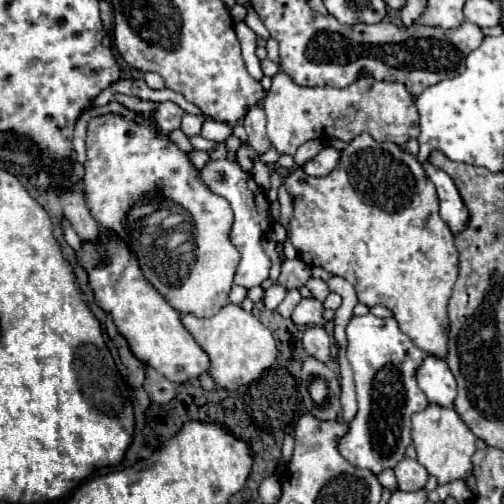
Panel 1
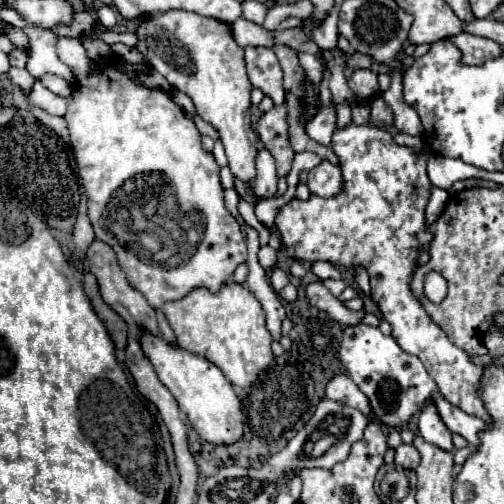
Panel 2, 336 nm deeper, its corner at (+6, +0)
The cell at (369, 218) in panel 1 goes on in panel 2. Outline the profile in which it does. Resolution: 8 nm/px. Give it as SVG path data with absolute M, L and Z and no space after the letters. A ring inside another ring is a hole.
M350 123L346 127L336 129L332 135L330 147L340 157L342 177L346 183L344 191L330 199L322 199L316 195L312 195L308 201L294 199L290 205L286 205L280 211L280 215L276 217L276 229L282 235L282 243L288 255L300 261L308 261L308 263L328 261L334 265L354 265L354 267L364 265L372 281L372 299L380 307L384 319L392 325L392 337L396 339L396 343L406 353L416 355L424 363L426 371L436 381L446 401L460 407L468 415L476 415L490 423L492 419L476 395L480 387L480 379L482 379L482 367L474 365L470 361L470 355L466 355L446 337L446 333L426 315L426 311L416 301L410 289L412 271L416 267L418 253L422 247L428 247L432 239L426 227L426 217L424 217L424 209L426 209L426 203L430 199L430 189L432 189L430 179L426 175L426 163L428 163L430 151L422 149L420 153L414 153L410 147L396 145L392 135L384 127L376 127L370 123L366 125Z

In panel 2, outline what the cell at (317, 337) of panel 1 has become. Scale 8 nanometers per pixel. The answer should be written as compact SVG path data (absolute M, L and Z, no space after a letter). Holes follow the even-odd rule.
M332 377L332 381L326 387L326 397L332 401L338 401L342 405L348 405L352 409L358 409L364 415L372 413L372 407L368 403L368 397L354 385L350 377Z

